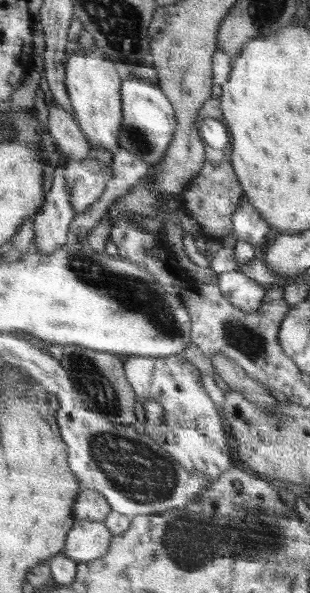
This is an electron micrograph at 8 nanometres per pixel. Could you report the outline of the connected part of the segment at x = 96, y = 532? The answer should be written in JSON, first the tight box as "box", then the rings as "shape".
{"box":[65,520,112,563],"shape":[[[82,520],[69,533],[65,554],[76,563],[101,560],[109,551],[112,537],[103,521]]]}

